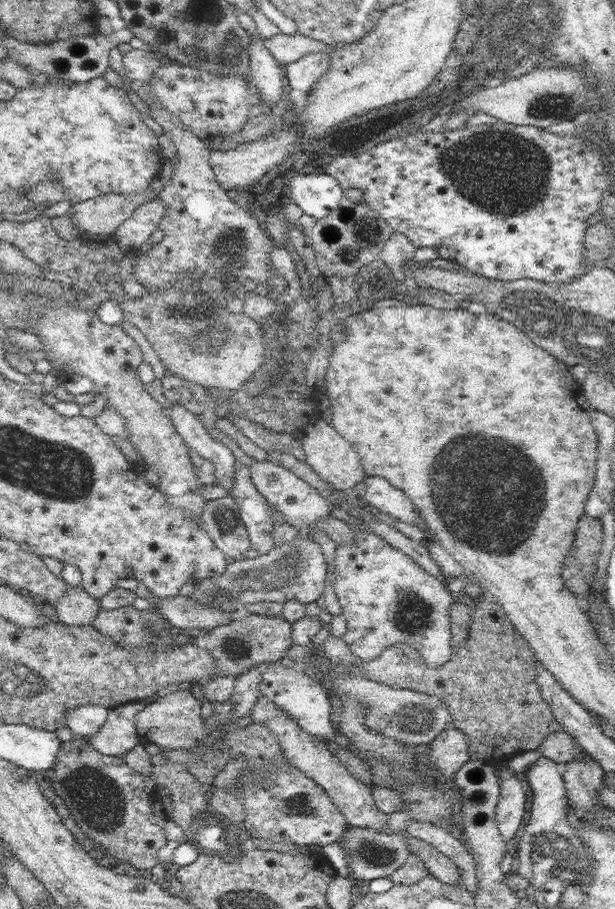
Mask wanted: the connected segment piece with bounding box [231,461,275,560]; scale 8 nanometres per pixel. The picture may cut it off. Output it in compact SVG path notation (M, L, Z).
M236 461L236 482L231 491L249 534L249 549L245 560L264 556L275 547L271 504L254 486L249 468Z

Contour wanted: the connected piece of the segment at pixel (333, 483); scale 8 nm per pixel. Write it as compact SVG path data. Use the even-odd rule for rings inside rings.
M319 419L315 424L306 424L305 435L299 440L302 442L306 462L332 488L344 493L352 492L356 484L367 477L362 461L358 457L358 451L324 419Z

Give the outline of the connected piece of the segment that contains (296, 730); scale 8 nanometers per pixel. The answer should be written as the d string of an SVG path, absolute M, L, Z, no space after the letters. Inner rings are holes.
M262 694L258 697L257 704L252 708L250 714L253 723L262 724L273 732L291 766L310 777L330 795L334 805L346 817L346 823L351 827L366 827L378 832L396 833L385 831L389 815L376 807L372 786L366 781L359 781L348 772L348 769L340 763L340 759L332 753L331 743L306 732L296 720L293 720L287 712L277 706L276 702Z

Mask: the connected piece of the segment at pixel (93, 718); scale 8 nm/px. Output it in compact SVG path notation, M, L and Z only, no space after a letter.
M86 704L72 710L66 716L66 726L78 739L94 736L106 722L107 713L104 706Z

